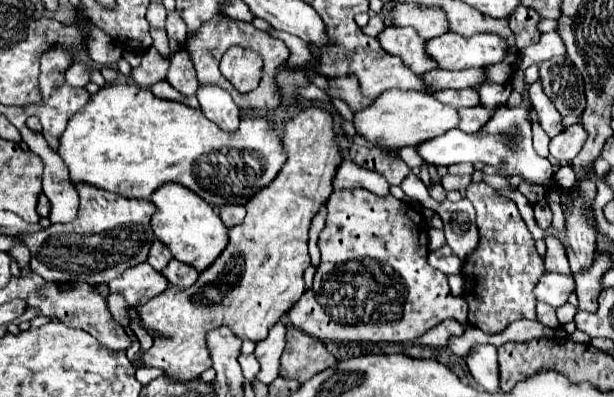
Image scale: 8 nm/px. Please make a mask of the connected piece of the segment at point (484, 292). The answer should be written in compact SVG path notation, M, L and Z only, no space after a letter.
M481 182L467 186L467 198L475 206L479 222L479 246L463 264L463 296L469 304L469 324L485 334L499 334L515 320L535 320L537 300L533 296L533 286L543 276L545 264L535 250L535 240L527 224L519 216L518 208L509 204L507 196L501 196L495 188Z

